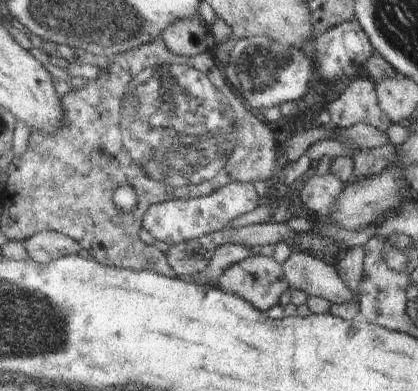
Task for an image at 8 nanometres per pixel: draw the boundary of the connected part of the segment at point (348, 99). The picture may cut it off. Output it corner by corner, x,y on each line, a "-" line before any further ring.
366,75
347,82
344,93
331,103
326,102
333,127
348,129
366,123
385,132
391,125
386,113
380,109
374,81

